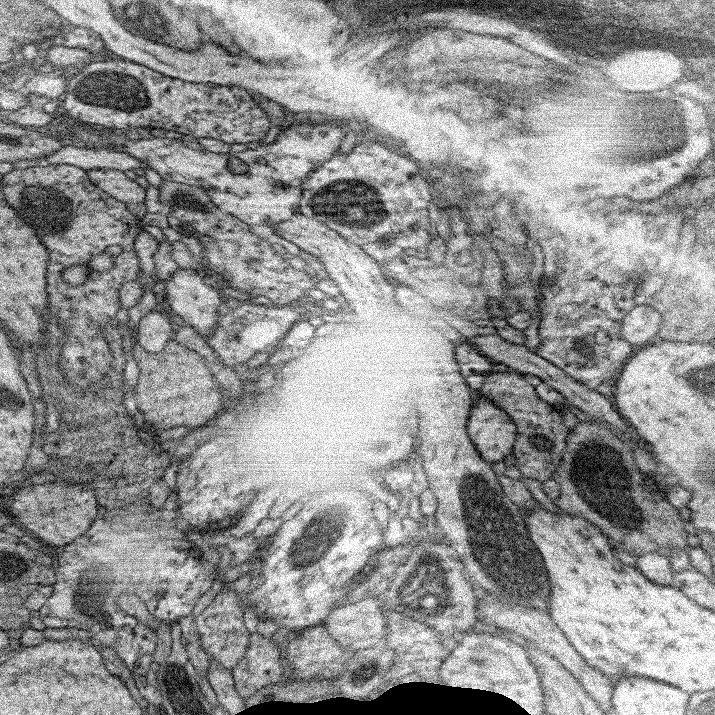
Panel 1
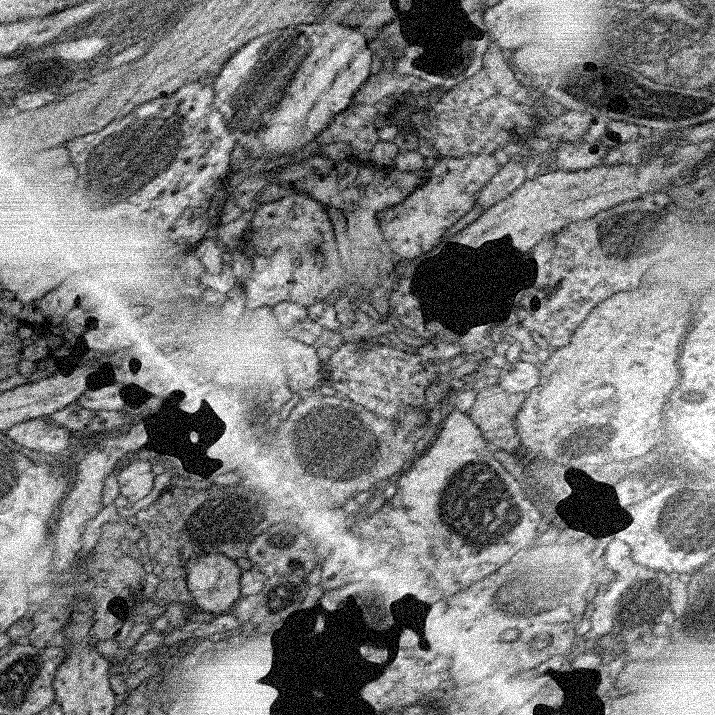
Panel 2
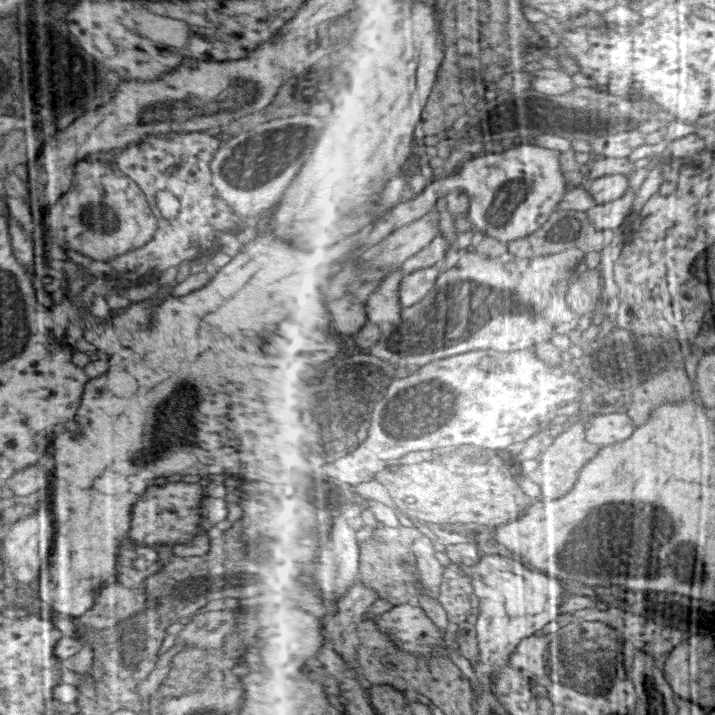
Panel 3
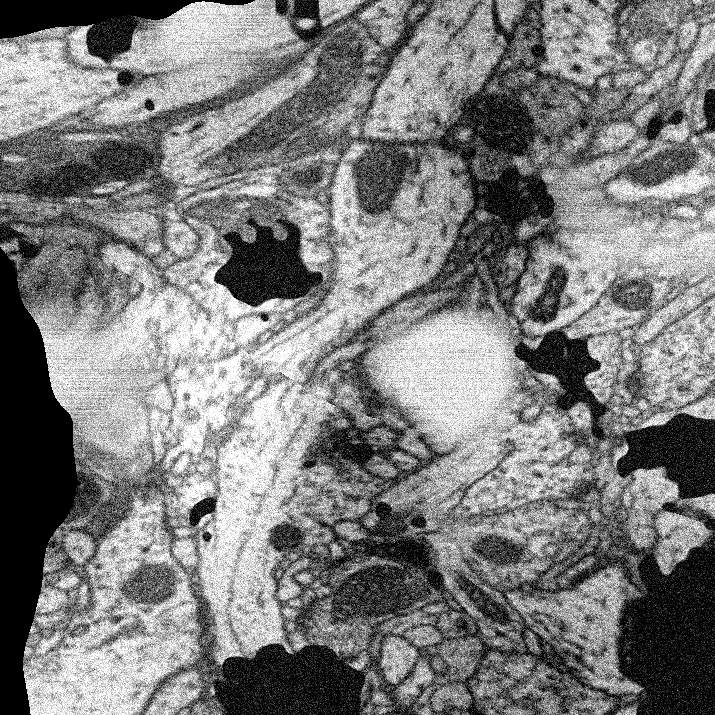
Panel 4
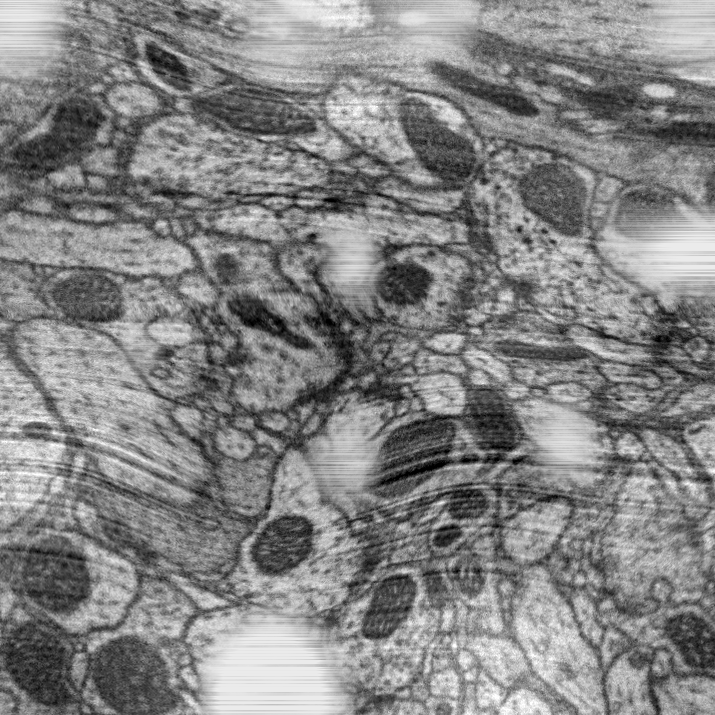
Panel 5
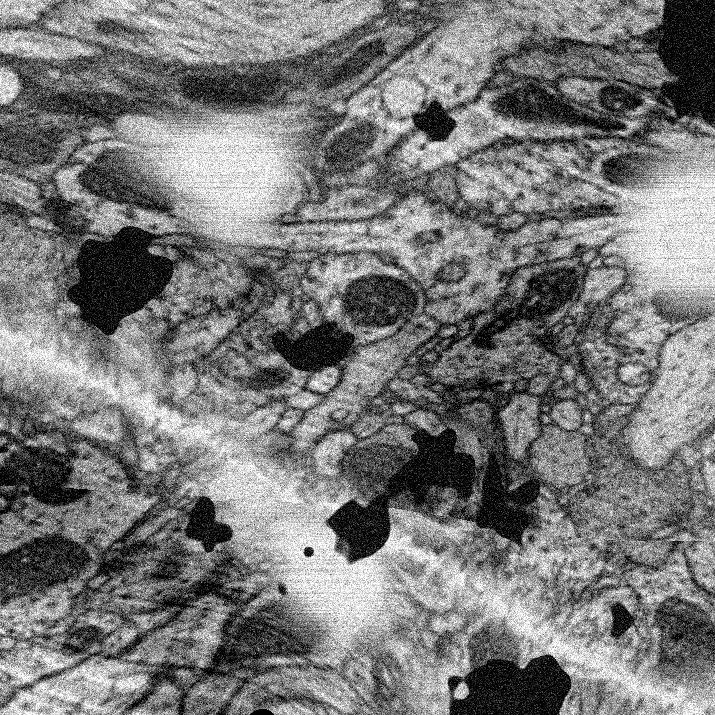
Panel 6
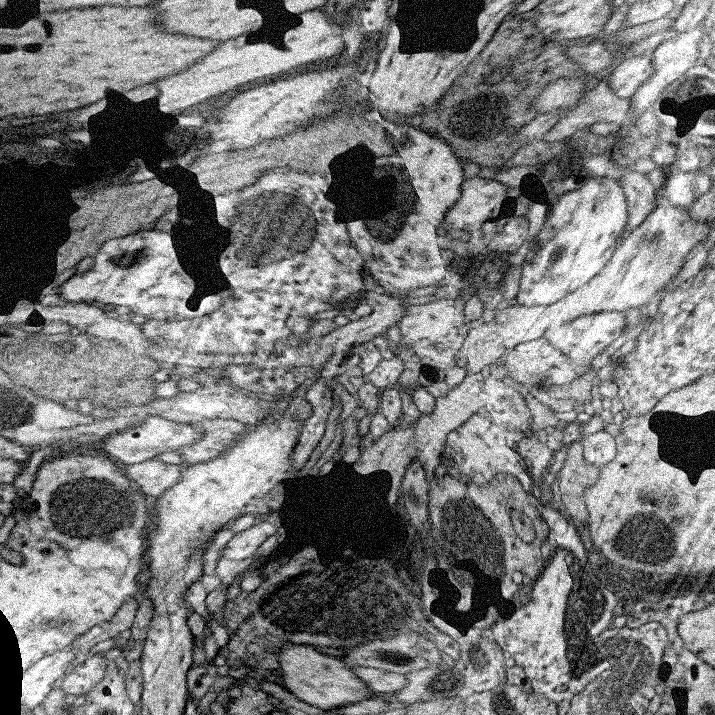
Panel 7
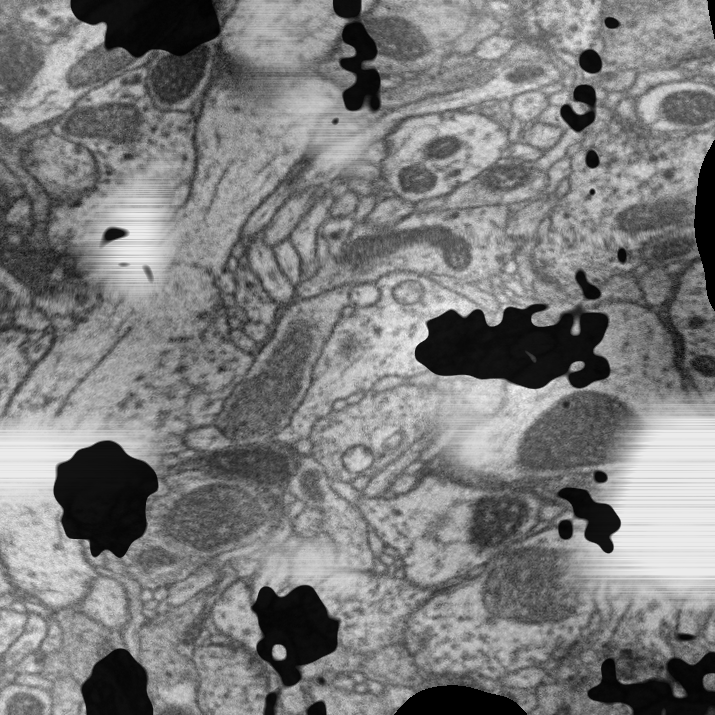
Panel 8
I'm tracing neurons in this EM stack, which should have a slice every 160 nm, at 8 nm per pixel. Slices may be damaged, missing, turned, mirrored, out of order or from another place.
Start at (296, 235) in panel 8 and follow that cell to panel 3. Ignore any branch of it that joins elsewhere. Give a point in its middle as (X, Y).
(382, 307)

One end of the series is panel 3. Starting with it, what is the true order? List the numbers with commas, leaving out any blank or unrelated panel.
3, 8, 4, 7, 2, 5, 6, 1

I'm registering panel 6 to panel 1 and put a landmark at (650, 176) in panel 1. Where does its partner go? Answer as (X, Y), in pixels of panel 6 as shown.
(116, 213)

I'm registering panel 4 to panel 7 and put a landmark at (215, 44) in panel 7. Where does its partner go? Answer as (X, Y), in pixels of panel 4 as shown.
(166, 73)

